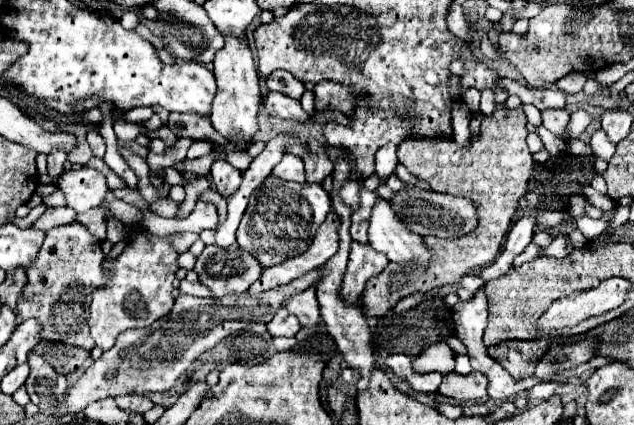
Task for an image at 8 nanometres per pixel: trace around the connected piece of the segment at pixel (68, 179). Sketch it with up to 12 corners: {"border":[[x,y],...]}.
{"border":[[89,167],[65,171],[59,187],[77,213],[99,206],[105,177]]}

